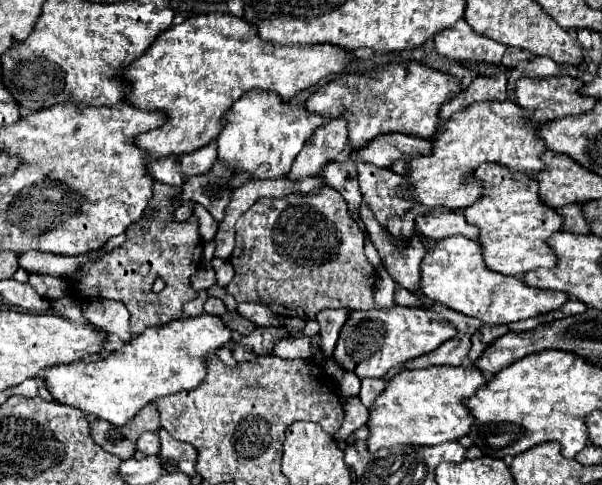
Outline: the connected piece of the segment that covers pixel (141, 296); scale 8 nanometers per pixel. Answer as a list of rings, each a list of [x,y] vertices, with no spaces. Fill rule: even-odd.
[[[154,181],[154,197],[148,203],[144,215],[126,229],[126,241],[88,261],[72,277],[74,297],[78,299],[114,299],[122,301],[130,311],[130,333],[140,335],[148,327],[170,323],[182,317],[182,305],[196,299],[196,291],[190,285],[190,277],[202,261],[202,241],[198,235],[198,221],[174,221],[174,199],[182,193],[180,187],[164,185]],[[162,277],[166,289],[162,293],[152,293],[152,281]]]

